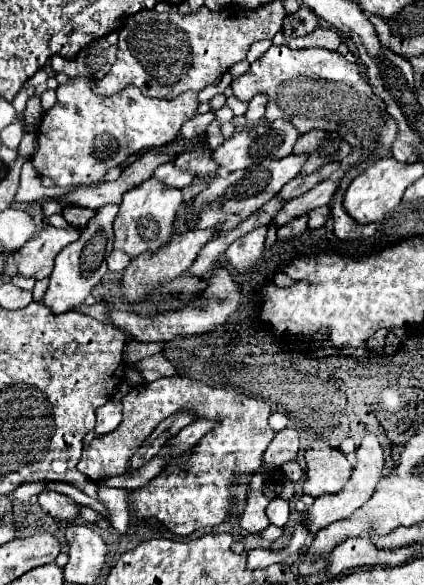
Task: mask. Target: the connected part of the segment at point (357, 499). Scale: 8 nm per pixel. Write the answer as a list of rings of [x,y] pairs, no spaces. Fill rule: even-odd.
[[[368,434],[362,438],[360,448],[356,450],[356,466],[352,470],[352,478],[348,482],[348,486],[344,486],[338,494],[328,494],[326,498],[316,498],[312,506],[308,506],[302,512],[302,520],[304,520],[304,528],[310,532],[310,538],[314,538],[314,534],[318,534],[318,530],[330,526],[336,520],[348,518],[354,510],[358,510],[360,506],[364,506],[364,502],[374,494],[376,484],[382,478],[382,468],[384,468],[384,456],[382,456],[382,448],[376,440],[374,434]]]

